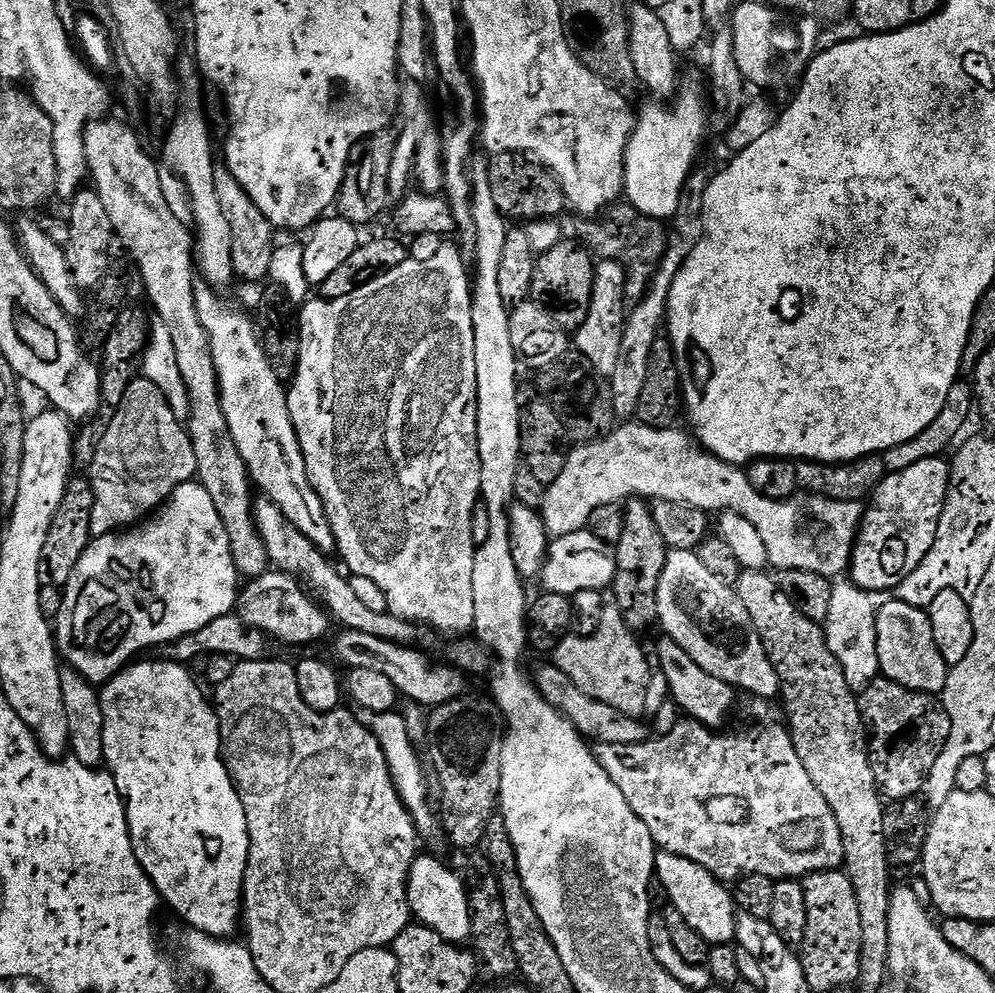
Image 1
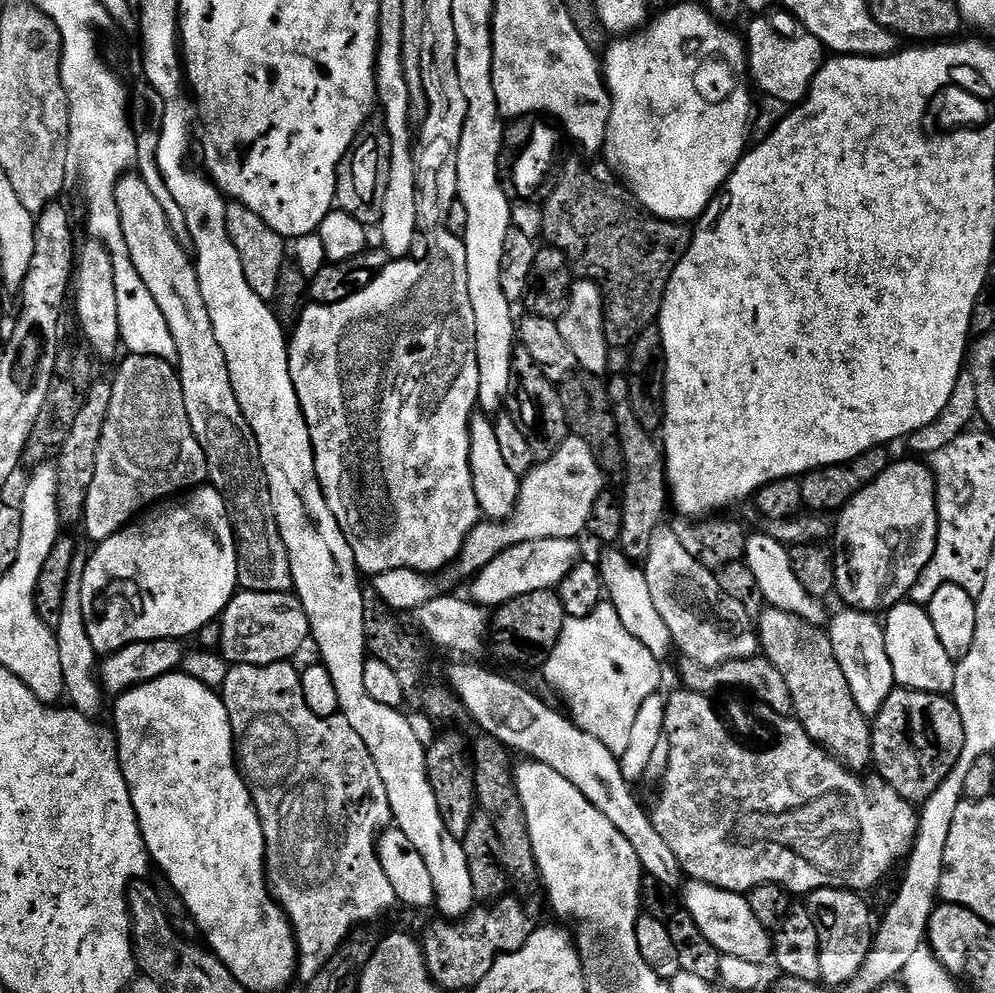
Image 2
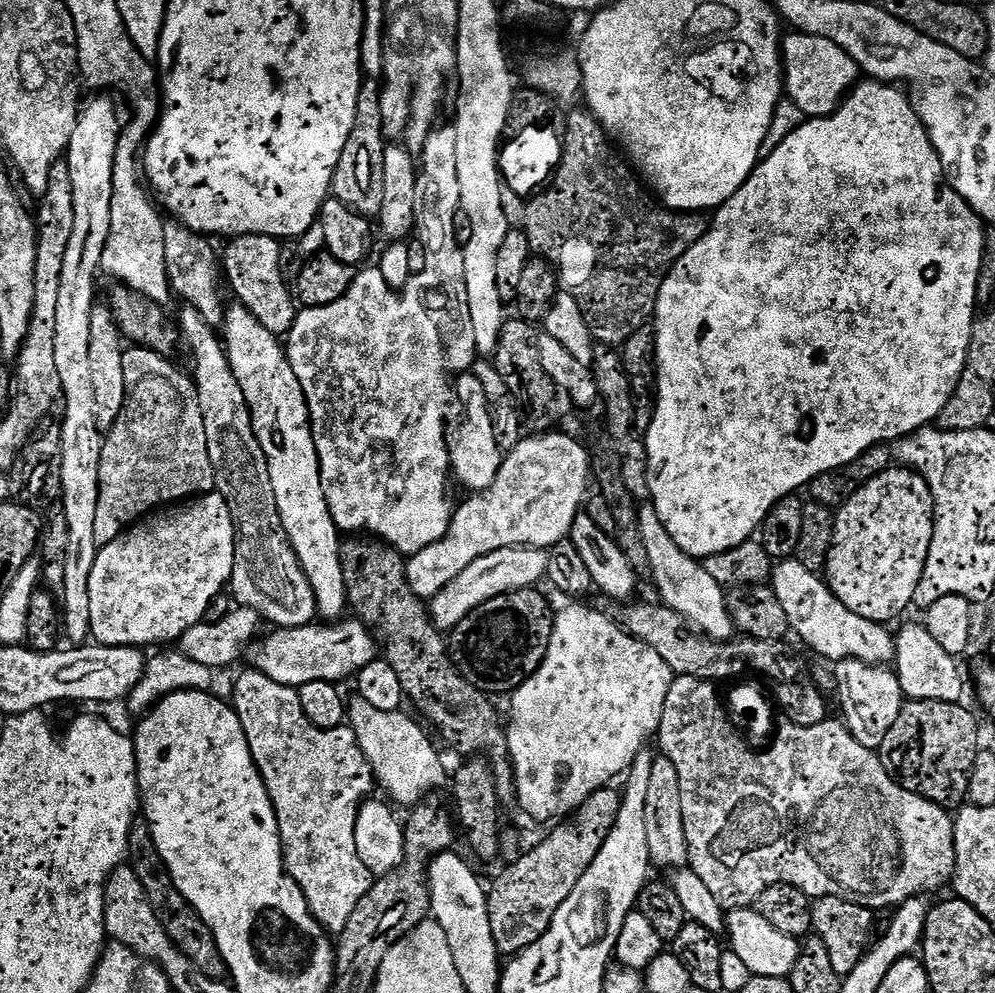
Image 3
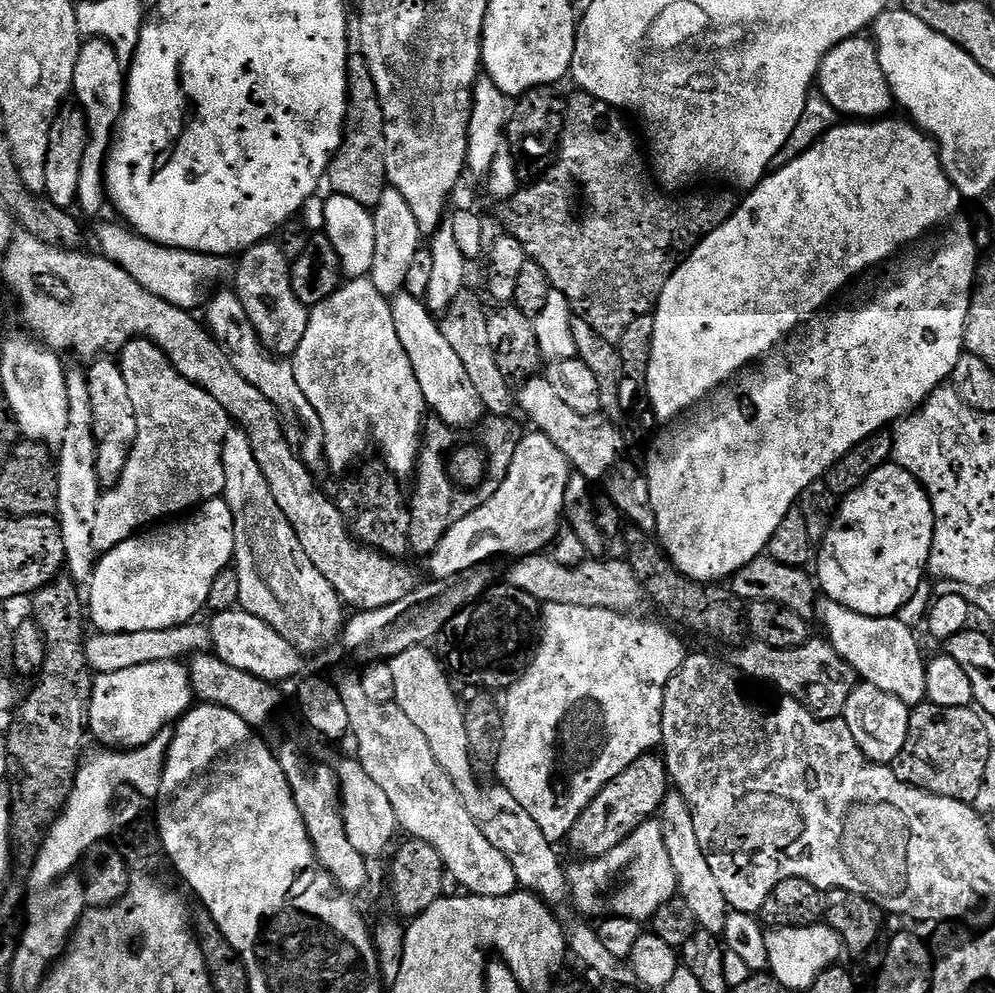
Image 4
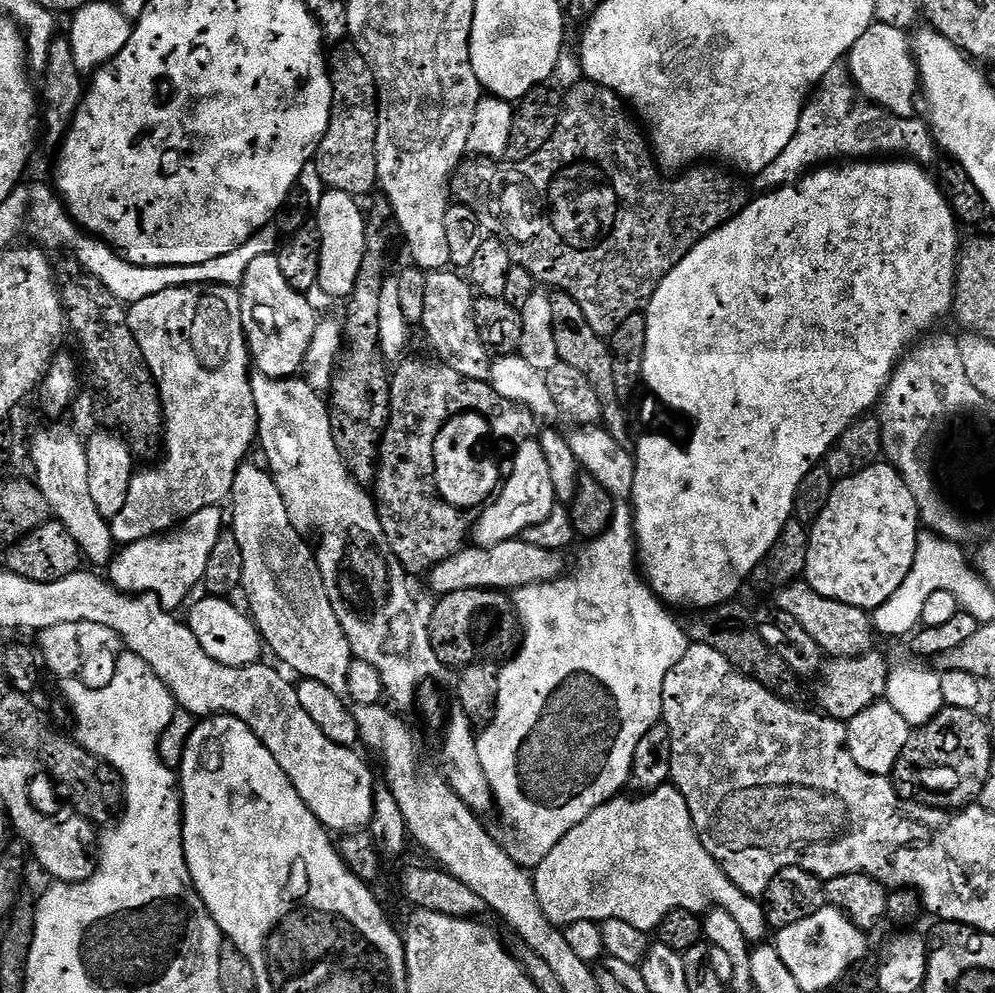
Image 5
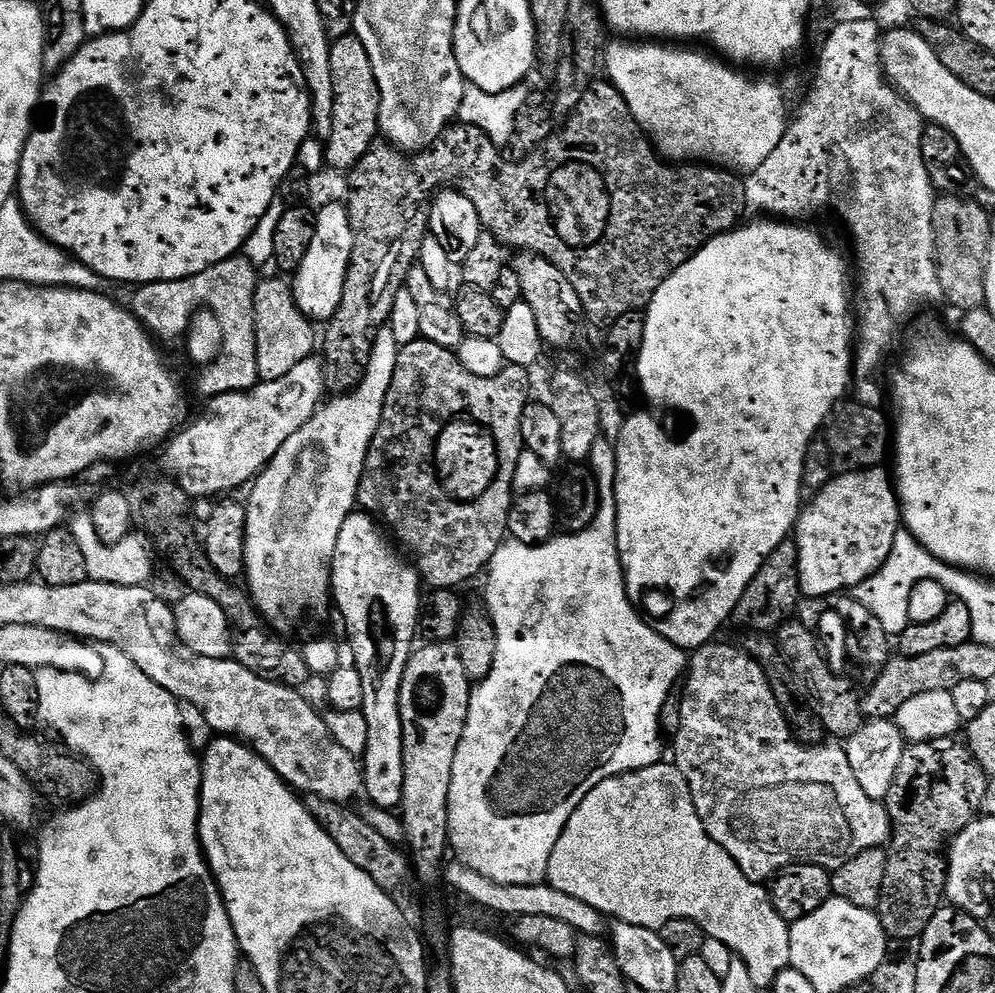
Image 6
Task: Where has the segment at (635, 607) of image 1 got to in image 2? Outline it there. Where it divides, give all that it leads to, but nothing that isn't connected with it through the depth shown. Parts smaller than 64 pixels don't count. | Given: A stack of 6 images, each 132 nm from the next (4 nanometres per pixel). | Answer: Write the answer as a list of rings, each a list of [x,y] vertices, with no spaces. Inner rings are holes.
[[[627,375],[614,376],[607,381],[608,394],[612,397],[616,409],[616,425],[620,431],[620,445],[624,455],[622,473],[624,492],[619,493],[622,506],[622,526],[620,527],[618,548],[628,560],[643,562],[650,554],[650,538],[654,538],[654,530],[658,530],[665,523],[664,511],[669,511],[670,508],[668,474],[664,470],[664,453],[657,437],[646,431],[634,414],[632,401],[628,394]]]

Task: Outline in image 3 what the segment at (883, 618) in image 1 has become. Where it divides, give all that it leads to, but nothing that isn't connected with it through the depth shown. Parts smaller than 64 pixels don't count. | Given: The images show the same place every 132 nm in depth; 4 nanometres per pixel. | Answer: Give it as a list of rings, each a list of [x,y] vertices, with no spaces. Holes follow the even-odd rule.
[[[923,623],[908,624],[899,633],[895,633],[896,659],[894,671],[908,700],[937,700],[959,704],[965,698],[964,680],[960,677],[957,657],[946,654],[934,638],[930,638],[928,629]]]

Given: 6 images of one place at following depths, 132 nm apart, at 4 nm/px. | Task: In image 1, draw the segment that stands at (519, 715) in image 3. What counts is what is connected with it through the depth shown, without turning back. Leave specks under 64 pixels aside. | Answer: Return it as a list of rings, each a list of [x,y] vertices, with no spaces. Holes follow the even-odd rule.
[[[605,607],[602,626],[592,636],[569,634],[556,645],[554,663],[586,694],[595,700],[610,702],[614,710],[640,718],[645,715],[646,686],[650,675],[648,660],[631,628],[626,627],[620,609]]]

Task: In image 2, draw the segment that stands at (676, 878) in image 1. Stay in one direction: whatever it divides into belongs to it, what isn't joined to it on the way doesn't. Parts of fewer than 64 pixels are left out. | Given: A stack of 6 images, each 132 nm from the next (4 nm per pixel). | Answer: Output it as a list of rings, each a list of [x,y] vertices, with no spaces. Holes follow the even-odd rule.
[[[692,880],[683,885],[682,908],[690,914],[690,918],[694,918],[694,922],[698,922],[698,930],[710,938],[721,954],[761,966],[767,965],[767,960],[772,956],[772,936],[769,929],[764,928],[758,918],[754,918],[754,910],[750,910],[747,895],[727,892],[712,884],[703,884],[701,880]]]

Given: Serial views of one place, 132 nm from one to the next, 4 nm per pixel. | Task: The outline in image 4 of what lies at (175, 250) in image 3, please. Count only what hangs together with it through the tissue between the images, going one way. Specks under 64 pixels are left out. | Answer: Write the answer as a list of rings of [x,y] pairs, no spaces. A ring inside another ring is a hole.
[[[217,291],[206,304],[206,308],[208,307],[208,320],[206,319],[208,331],[212,333],[218,346],[222,346],[222,354],[226,354],[226,358],[230,358],[230,366],[234,366],[234,370],[238,370],[238,374],[242,374],[242,378],[246,378],[246,382],[258,386],[258,390],[262,390],[262,394],[266,394],[266,398],[270,398],[270,402],[279,408],[281,413],[288,415],[289,412],[294,419],[300,420],[301,426],[308,433],[304,436],[304,445],[299,445],[298,455],[309,470],[316,470],[319,464],[325,463],[322,422],[318,418],[314,406],[310,406],[306,394],[302,394],[302,386],[298,386],[298,378],[294,378],[291,359],[275,356],[261,342],[259,334],[254,330],[254,322],[250,322],[250,314],[246,314],[246,306],[242,306],[235,291],[219,292]]]

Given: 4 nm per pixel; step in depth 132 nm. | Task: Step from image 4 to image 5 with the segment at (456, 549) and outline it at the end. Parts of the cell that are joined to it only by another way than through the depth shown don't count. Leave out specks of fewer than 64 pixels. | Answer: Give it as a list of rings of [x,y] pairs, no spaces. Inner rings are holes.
[[[539,439],[527,440],[521,448],[515,449],[512,458],[512,473],[509,476],[507,473],[502,487],[491,503],[479,513],[474,525],[474,540],[479,547],[492,548],[503,540],[523,537],[527,528],[542,522],[558,506],[554,485],[550,483],[550,469],[542,455]]]

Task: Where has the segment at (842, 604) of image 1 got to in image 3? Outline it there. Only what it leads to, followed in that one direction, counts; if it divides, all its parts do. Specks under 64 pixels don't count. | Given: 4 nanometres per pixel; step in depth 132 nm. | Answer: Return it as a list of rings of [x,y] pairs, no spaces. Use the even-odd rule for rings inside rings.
[[[846,659],[835,665],[834,684],[840,687],[840,708],[844,711],[843,723],[847,724],[850,734],[862,746],[873,750],[890,734],[890,726],[898,722],[898,714],[906,702],[900,680],[891,667],[867,664],[861,660]]]

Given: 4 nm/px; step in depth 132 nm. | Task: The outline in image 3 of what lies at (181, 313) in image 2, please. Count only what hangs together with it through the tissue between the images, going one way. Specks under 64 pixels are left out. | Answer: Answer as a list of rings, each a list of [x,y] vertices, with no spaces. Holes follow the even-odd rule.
[[[185,307],[183,311],[180,320],[178,319],[178,328],[182,333],[183,343],[185,345],[188,343],[189,350],[196,355],[194,383],[204,411],[210,462],[216,471],[215,491],[220,492],[222,498],[226,498],[226,506],[230,506],[232,520],[236,523],[234,570],[230,581],[231,595],[239,607],[254,609],[265,621],[273,620],[276,628],[306,626],[313,623],[318,616],[316,595],[284,532],[282,518],[278,514],[278,502],[274,498],[274,486],[270,482],[268,459],[266,454],[262,454],[262,446],[254,434],[252,415],[246,406],[242,386],[238,386],[234,378],[227,351],[217,329],[204,321],[202,314],[198,314],[198,310]]]

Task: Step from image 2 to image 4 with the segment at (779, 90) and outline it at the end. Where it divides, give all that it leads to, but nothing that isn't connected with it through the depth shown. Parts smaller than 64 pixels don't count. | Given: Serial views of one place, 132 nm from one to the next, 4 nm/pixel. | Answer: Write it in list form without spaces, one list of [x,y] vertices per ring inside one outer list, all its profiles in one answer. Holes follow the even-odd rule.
[[[863,35],[851,36],[825,54],[820,61],[818,92],[844,118],[884,118],[894,108],[892,91],[882,74],[876,45]]]

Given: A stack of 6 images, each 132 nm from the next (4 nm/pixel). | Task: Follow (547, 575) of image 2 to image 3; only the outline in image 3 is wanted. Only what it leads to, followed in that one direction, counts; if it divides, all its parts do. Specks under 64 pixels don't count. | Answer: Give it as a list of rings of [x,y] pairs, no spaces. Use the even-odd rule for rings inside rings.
[[[503,548],[494,550],[466,566],[454,582],[450,582],[441,590],[437,596],[430,601],[430,615],[437,628],[441,630],[451,630],[470,614],[482,602],[490,602],[490,598],[498,598],[498,594],[506,594],[514,590],[531,588],[539,585],[539,580],[543,581],[548,575],[548,554],[542,548]]]

